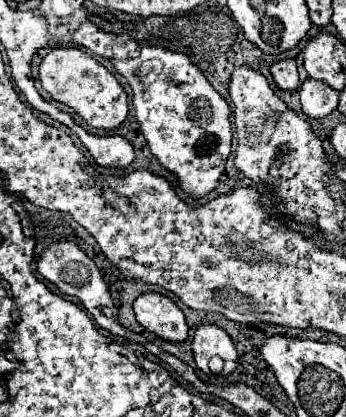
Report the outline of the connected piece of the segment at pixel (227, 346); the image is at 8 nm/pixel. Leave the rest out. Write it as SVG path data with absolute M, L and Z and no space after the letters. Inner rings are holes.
M211 324L197 326L191 348L193 348L195 364L205 374L209 374L207 362L211 356L223 358L223 362L225 362L225 368L221 372L223 376L229 376L237 368L237 350L235 350L229 334L225 330L221 330L219 326L211 326Z

